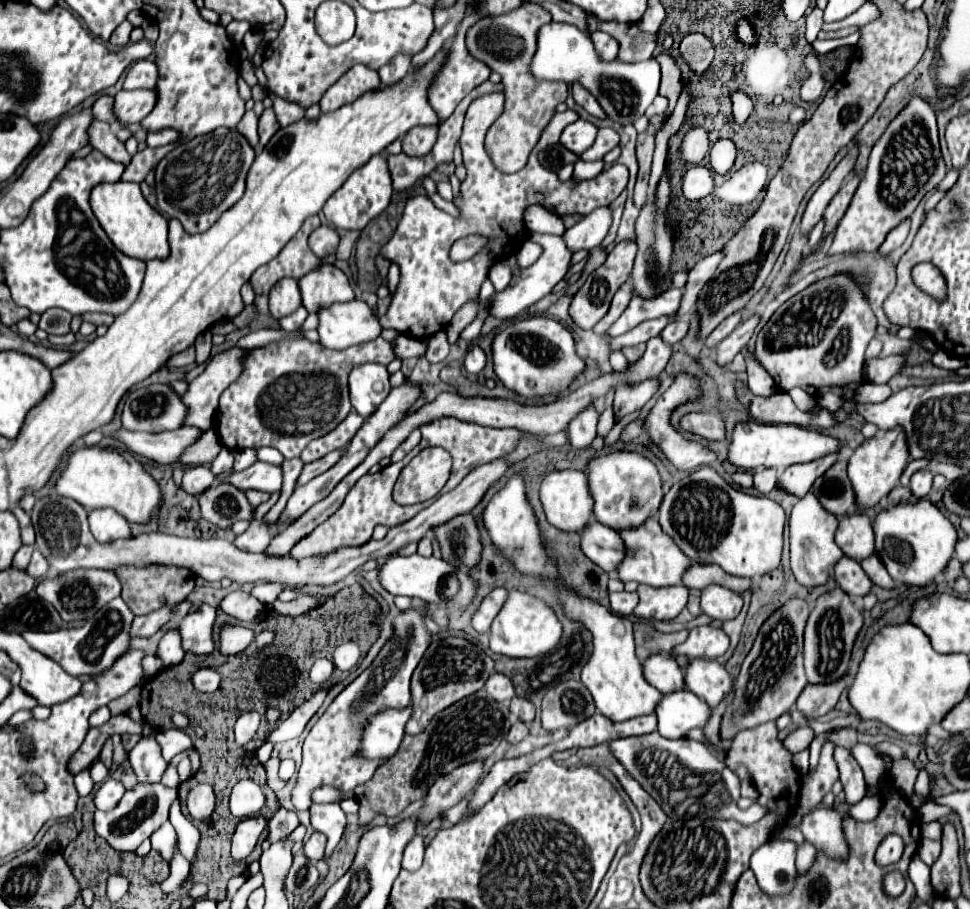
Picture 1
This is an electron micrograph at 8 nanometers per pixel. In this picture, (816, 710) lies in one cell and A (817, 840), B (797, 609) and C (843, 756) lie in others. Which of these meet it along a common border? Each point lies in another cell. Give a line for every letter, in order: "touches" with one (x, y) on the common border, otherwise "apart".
A: apart
B: touches (799, 694)
C: apart

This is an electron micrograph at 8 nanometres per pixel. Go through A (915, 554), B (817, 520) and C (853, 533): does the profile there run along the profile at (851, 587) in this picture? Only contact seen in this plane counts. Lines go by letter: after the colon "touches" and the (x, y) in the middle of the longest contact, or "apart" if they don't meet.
A: apart
B: touches (835, 564)
C: touches (852, 558)

